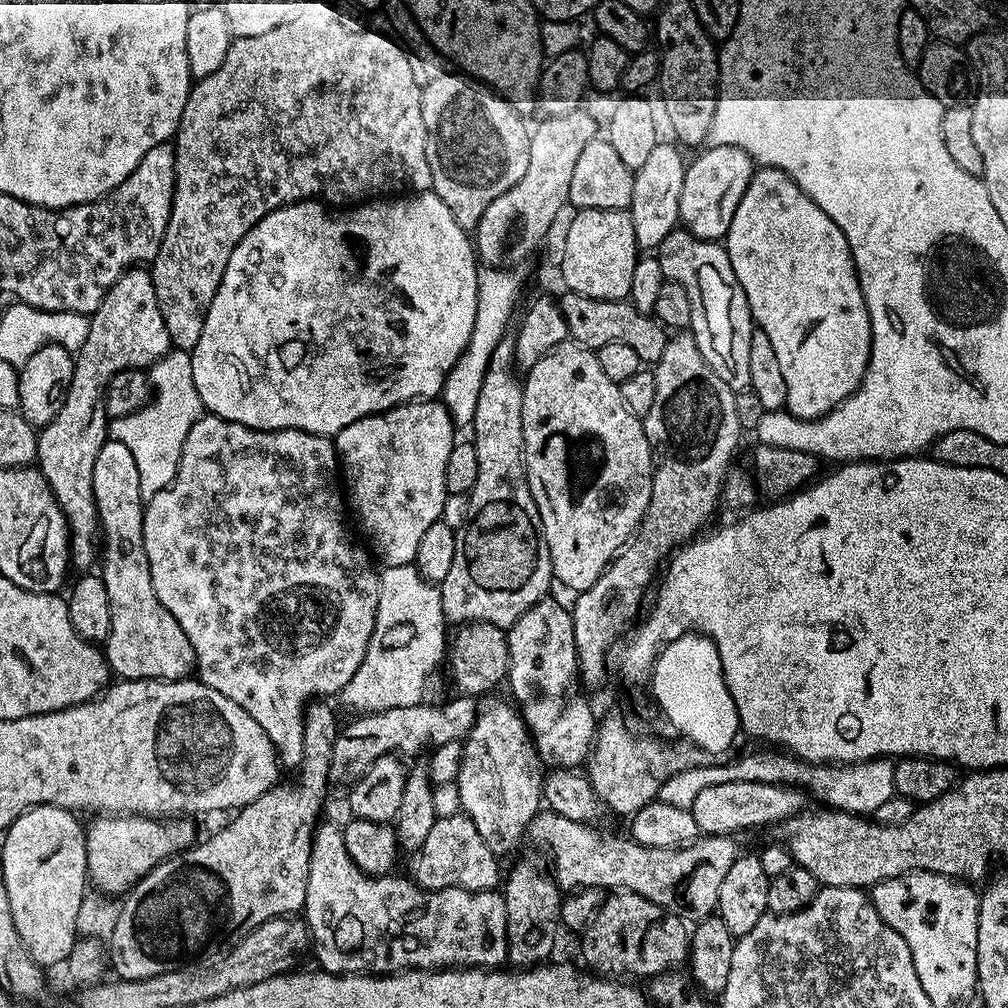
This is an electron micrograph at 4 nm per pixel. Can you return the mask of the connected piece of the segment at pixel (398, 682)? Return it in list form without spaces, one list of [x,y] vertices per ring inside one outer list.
[[[415,563],[394,566],[393,568],[385,567],[383,571],[380,572],[380,589],[378,590],[376,621],[374,622],[372,637],[366,646],[366,654],[362,658],[362,666],[358,666],[354,678],[350,678],[350,682],[346,682],[346,686],[340,689],[338,700],[341,700],[341,702],[352,711],[352,714],[381,712],[382,710],[397,708],[398,706],[414,706],[415,704],[421,703],[421,701],[425,699],[424,691],[428,688],[428,679],[431,678],[432,671],[434,671],[443,660],[444,663],[446,660],[446,636],[444,640],[444,627],[446,627],[446,621],[444,619],[444,611],[442,610],[442,602],[440,601],[439,587],[437,587],[433,581],[424,579],[423,574],[416,569]]]

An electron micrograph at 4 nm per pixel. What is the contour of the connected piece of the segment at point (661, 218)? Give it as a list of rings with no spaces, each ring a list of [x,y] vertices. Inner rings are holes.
[[[656,143],[646,163],[634,172],[634,198],[630,211],[636,247],[640,250],[659,248],[662,238],[666,238],[666,234],[670,234],[680,224],[678,197],[682,194],[686,158],[680,154],[681,149],[675,143],[672,144]]]

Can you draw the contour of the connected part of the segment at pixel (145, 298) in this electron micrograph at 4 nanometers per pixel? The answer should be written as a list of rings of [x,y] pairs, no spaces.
[[[140,266],[128,269],[110,288],[98,310],[89,319],[86,341],[74,356],[74,378],[71,379],[70,390],[67,391],[63,406],[68,408],[66,404],[104,404],[105,388],[114,378],[114,374],[124,369],[150,368],[171,351],[171,348],[172,343],[158,306],[151,273]]]

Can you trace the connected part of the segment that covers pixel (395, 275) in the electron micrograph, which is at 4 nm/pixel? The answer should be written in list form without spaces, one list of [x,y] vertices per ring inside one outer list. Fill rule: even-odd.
[[[429,190],[415,194],[401,194],[395,198],[377,198],[367,202],[361,202],[355,206],[345,207],[337,210],[332,206],[325,206],[321,201],[298,200],[294,204],[287,204],[270,214],[266,214],[249,232],[244,235],[242,242],[234,246],[234,254],[230,254],[230,262],[226,262],[226,270],[222,274],[222,282],[218,282],[218,290],[214,294],[214,302],[210,302],[206,322],[202,326],[202,334],[198,342],[190,350],[192,357],[192,369],[194,370],[194,386],[198,386],[198,398],[204,404],[205,409],[211,415],[229,420],[235,424],[241,424],[247,428],[257,428],[259,432],[277,432],[283,428],[297,428],[303,432],[313,432],[319,436],[334,438],[350,422],[358,422],[358,418],[366,418],[375,412],[386,412],[388,409],[399,404],[408,404],[411,400],[427,400],[436,398],[444,391],[444,383],[450,374],[450,370],[458,362],[458,358],[466,350],[470,342],[470,334],[474,330],[474,314],[478,310],[478,257],[473,241],[469,233],[458,222],[454,222],[454,214],[450,214],[450,209],[442,198],[438,198],[435,192]]]

